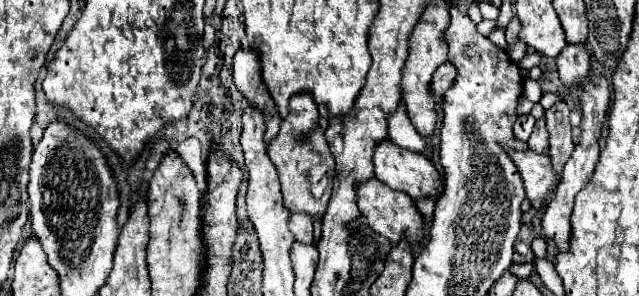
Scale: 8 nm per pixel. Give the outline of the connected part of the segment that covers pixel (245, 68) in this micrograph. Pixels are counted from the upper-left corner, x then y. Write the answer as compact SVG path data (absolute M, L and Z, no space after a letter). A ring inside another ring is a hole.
M238 49L234 55L234 85L244 93L248 103L252 103L256 109L264 113L266 119L266 145L276 137L276 131L282 123L276 103L272 103L272 97L268 95L268 89L264 87L262 75L260 75L260 59L256 51L252 49Z

